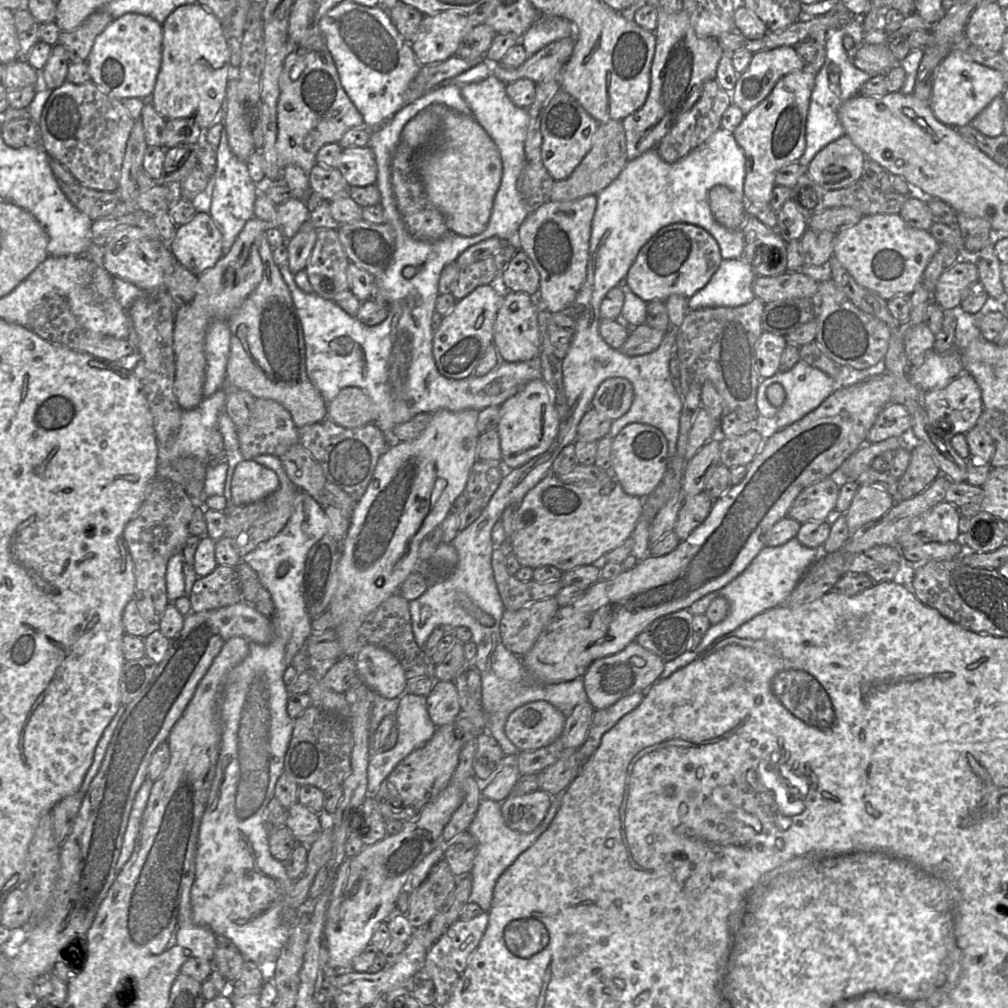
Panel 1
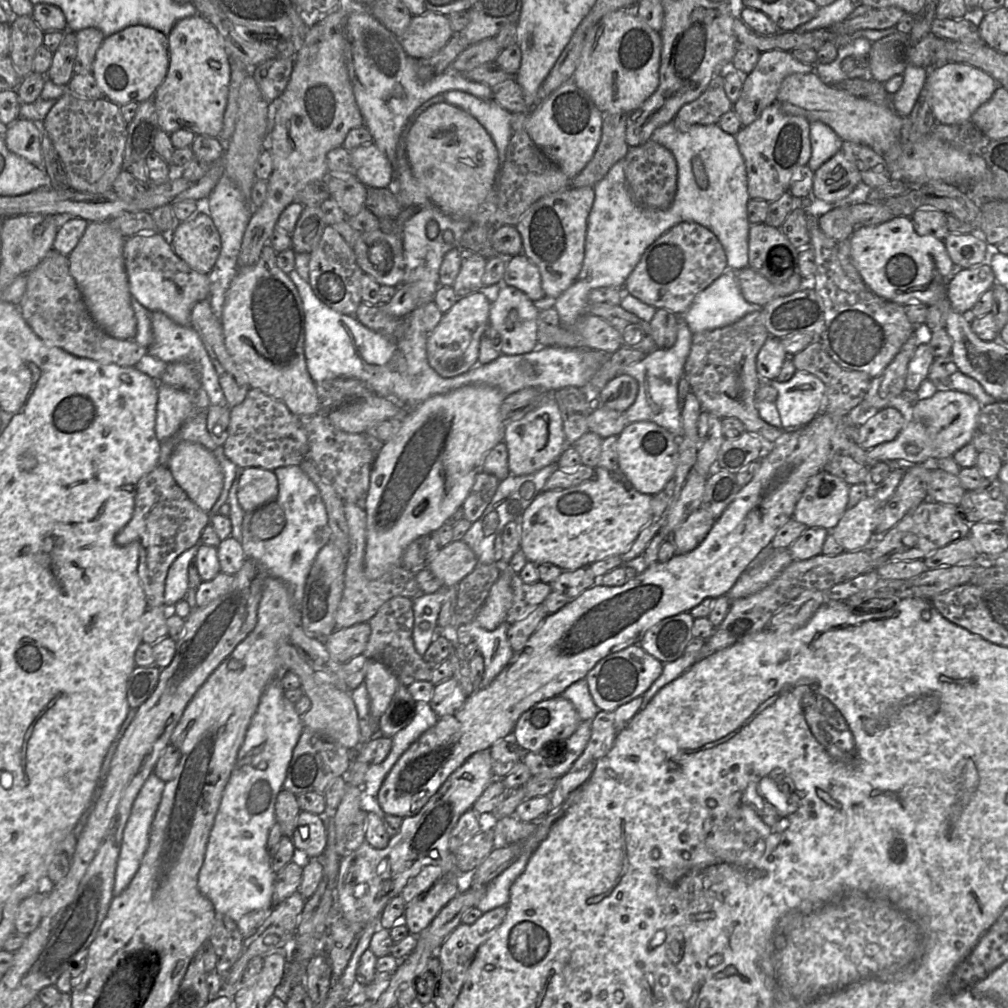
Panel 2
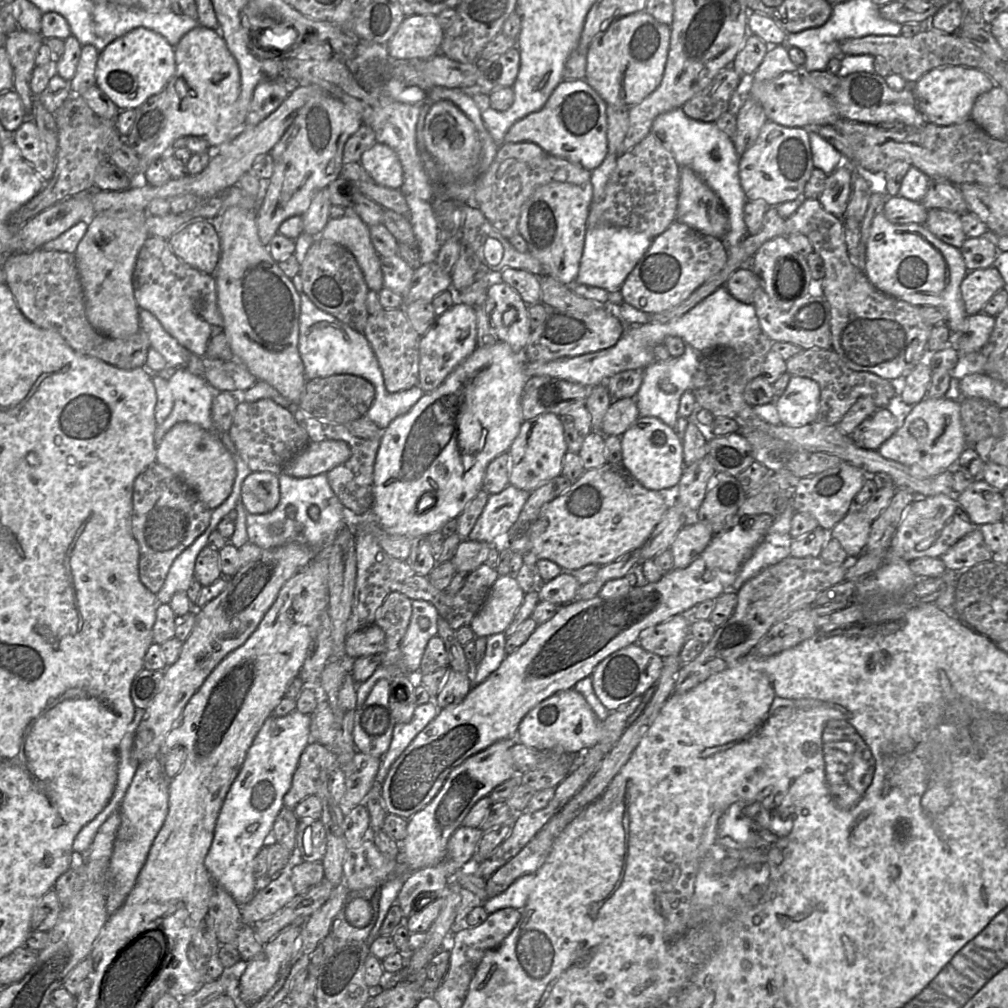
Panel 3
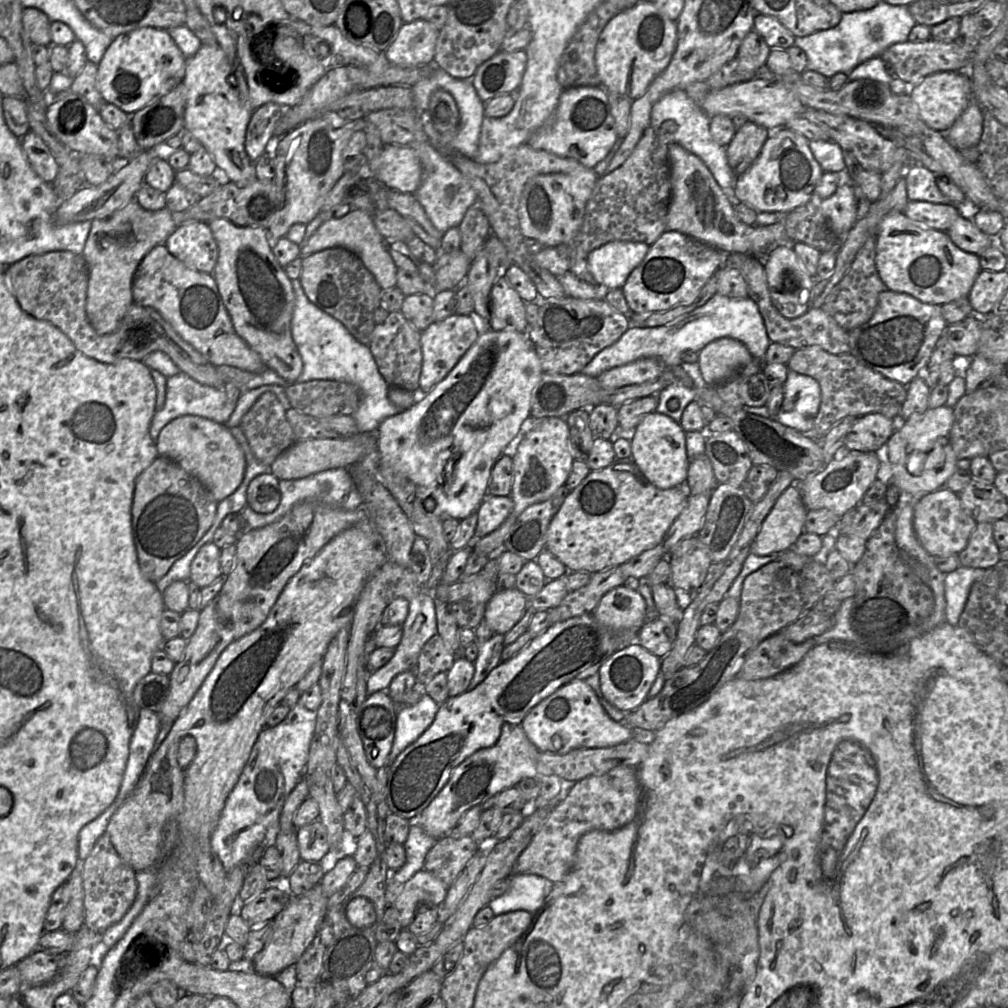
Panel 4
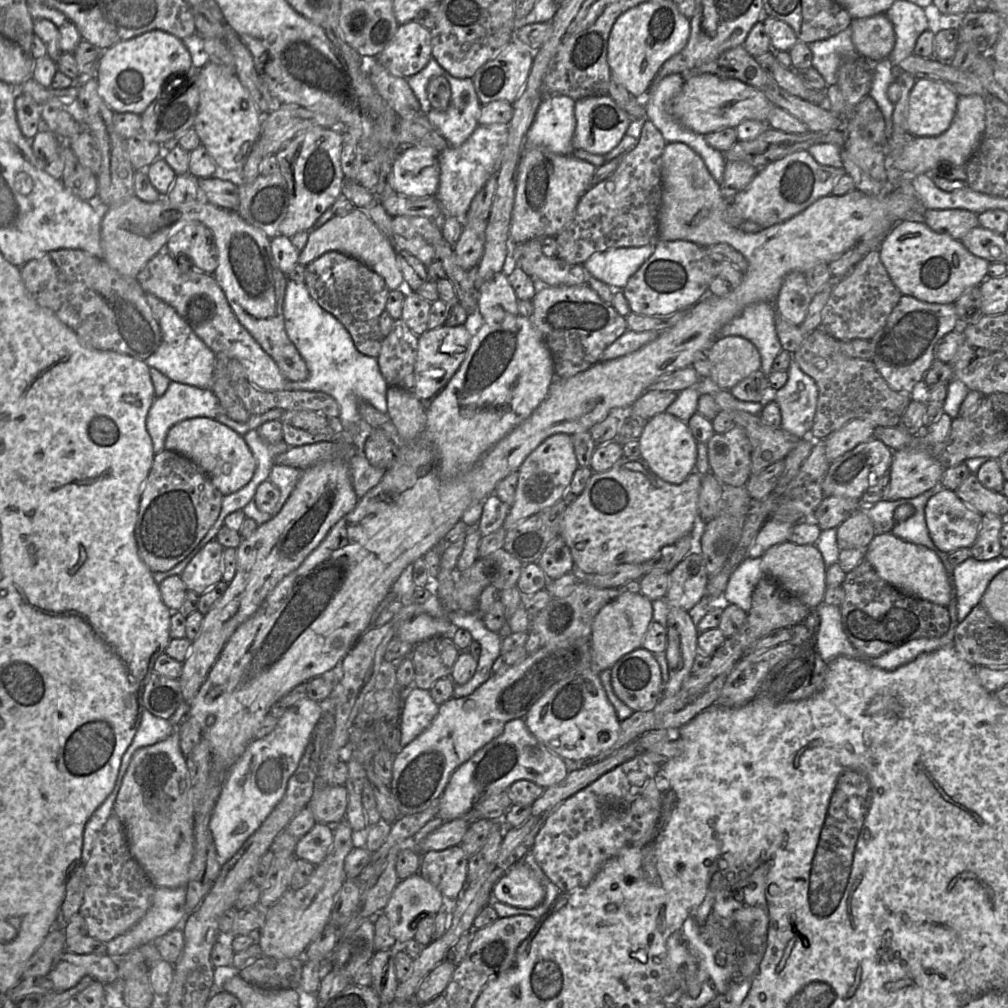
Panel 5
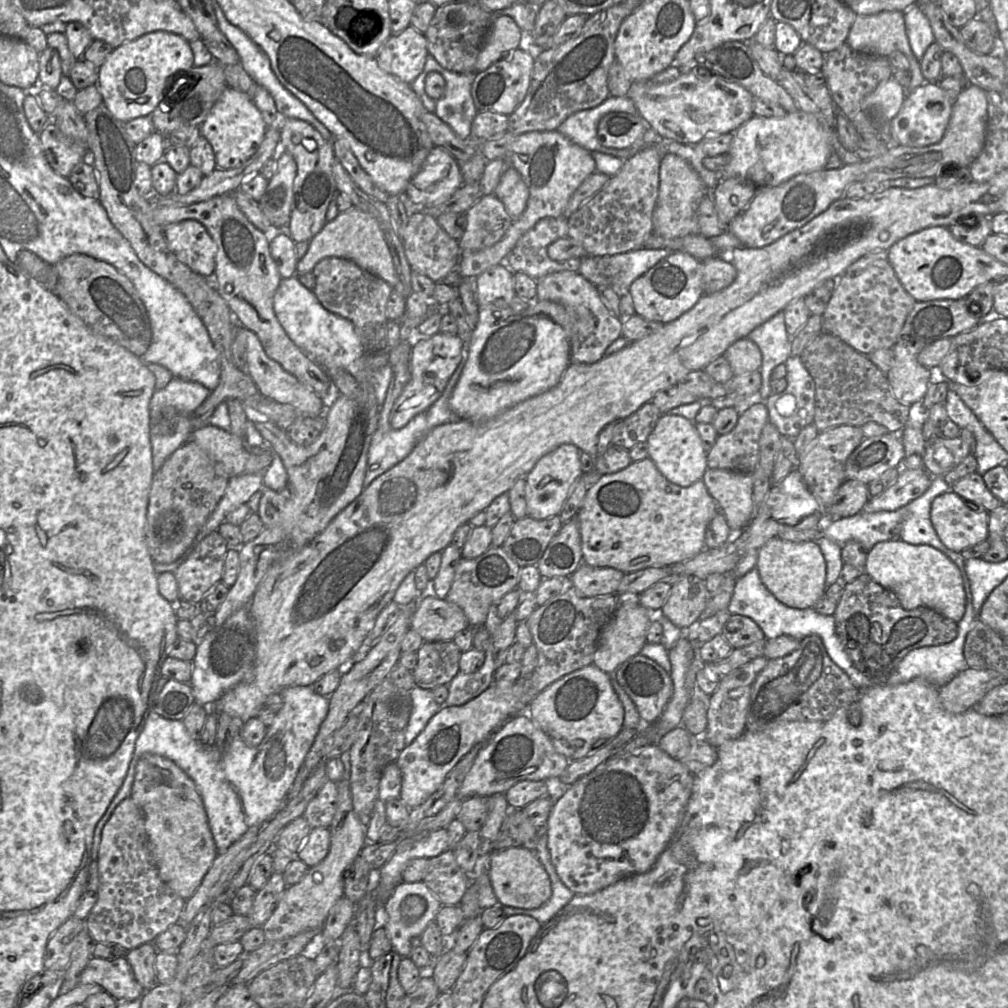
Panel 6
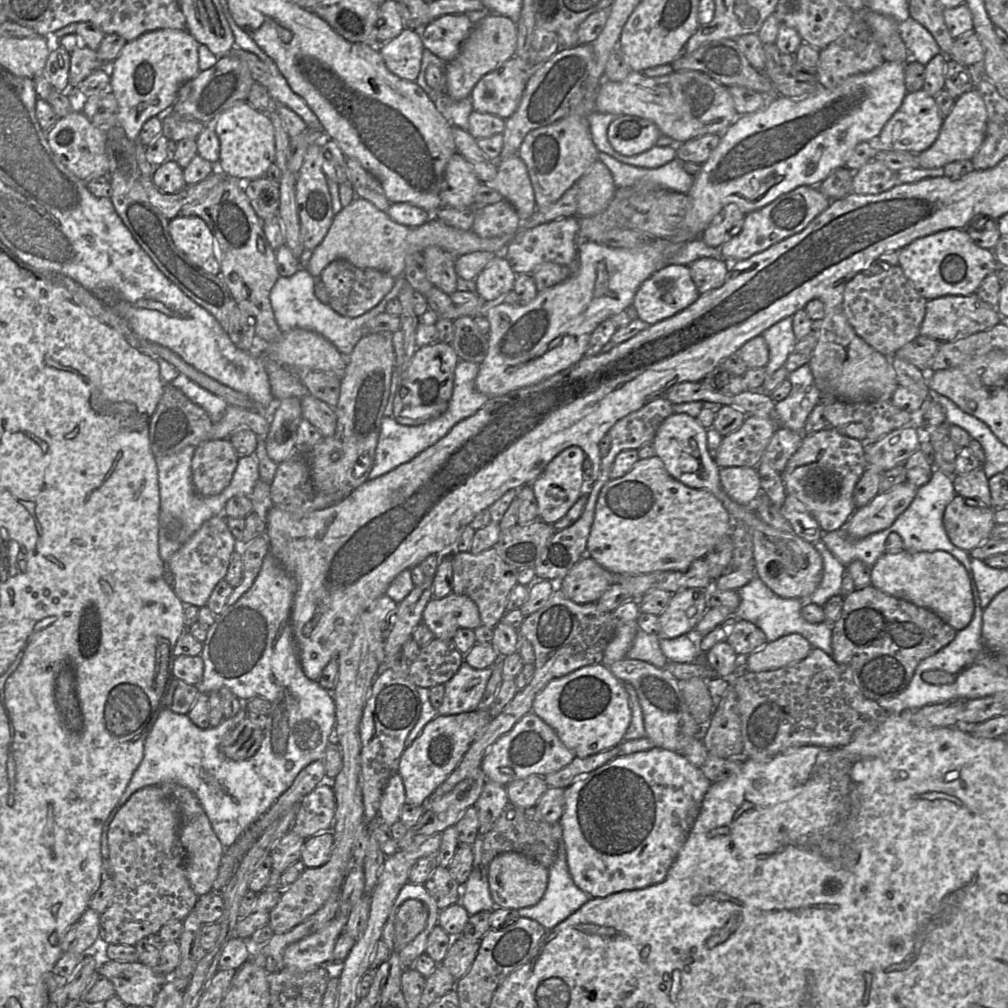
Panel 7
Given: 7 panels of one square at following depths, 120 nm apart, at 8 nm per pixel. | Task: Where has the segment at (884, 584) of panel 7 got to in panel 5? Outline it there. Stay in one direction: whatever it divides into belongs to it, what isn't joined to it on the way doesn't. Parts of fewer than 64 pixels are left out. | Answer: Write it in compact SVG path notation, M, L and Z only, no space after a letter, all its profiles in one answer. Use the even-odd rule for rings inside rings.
M891 532L876 535L864 551L864 558L876 573L904 595L927 600L947 608L952 586L939 556L929 548L906 542Z

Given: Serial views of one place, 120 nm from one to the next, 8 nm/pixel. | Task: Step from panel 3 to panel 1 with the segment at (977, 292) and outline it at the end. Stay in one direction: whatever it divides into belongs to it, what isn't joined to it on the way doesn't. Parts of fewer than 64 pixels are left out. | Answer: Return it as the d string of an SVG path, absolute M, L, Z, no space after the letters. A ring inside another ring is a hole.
M971 258L960 259L939 277L933 291L933 301L942 310L949 310L960 306L962 293L974 282L979 281L978 268Z

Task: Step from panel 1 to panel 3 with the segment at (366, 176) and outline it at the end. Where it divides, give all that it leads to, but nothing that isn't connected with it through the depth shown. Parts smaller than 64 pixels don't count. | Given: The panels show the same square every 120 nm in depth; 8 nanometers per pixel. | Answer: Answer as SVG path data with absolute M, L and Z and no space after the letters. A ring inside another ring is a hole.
M376 141L362 154L359 163L377 184L400 190L403 169L397 154L389 146Z

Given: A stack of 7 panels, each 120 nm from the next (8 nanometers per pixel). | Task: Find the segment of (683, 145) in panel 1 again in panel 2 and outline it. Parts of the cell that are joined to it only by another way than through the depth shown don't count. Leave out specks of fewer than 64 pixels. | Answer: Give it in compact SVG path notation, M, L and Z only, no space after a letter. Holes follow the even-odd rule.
M724 74L715 76L704 92L694 101L685 104L674 118L680 130L691 125L717 124L720 118L733 108L724 89Z

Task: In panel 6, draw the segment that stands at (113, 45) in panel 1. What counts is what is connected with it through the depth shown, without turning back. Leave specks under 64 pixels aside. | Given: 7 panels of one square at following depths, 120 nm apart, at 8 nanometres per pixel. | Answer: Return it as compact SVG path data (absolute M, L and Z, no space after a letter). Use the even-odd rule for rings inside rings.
M153 31L132 41L127 41L113 49L105 62L98 68L98 88L103 96L103 103L117 119L127 122L140 116L150 115L164 99L167 92L167 81L181 78L180 72L194 66L194 54L189 41L169 31Z

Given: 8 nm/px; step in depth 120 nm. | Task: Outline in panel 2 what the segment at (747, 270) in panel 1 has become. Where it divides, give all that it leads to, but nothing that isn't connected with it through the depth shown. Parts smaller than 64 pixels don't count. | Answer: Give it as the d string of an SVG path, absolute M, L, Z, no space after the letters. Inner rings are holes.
M727 269L679 316L692 334L730 325L753 311L761 310L762 306L745 300L736 273Z

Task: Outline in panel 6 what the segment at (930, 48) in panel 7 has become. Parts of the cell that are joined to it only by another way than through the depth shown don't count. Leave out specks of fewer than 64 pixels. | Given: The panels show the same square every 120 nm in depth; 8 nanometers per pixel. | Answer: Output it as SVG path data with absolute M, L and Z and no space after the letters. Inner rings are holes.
M918 3L910 6L903 14L909 45L916 58L920 60L927 48L935 42L930 21Z

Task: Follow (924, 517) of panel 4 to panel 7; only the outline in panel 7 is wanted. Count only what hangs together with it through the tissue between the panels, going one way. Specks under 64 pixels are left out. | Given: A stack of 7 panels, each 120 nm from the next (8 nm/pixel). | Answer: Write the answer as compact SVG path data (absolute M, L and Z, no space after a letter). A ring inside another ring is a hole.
M956 495L947 505L943 525L950 541L970 552L991 537L996 525L992 507L969 505L972 499Z

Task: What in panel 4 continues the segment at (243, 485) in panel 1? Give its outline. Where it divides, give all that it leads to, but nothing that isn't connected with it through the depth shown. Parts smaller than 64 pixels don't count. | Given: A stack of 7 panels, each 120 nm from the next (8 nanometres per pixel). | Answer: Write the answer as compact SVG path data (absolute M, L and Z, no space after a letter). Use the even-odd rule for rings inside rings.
M270 472L253 478L248 485L247 506L257 513L273 512L280 503L279 479Z

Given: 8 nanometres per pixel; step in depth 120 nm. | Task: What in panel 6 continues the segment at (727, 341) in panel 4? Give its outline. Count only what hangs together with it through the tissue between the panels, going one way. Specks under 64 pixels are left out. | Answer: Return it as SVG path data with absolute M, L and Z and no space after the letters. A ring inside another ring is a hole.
M747 337L731 344L722 356L728 360L734 376L759 371L762 365L760 348Z

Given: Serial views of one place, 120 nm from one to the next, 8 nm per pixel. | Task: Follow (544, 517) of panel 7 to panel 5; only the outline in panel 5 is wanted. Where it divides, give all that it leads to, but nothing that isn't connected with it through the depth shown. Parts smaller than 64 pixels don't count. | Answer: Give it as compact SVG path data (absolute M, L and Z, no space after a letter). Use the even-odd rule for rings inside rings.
M564 433L554 434L544 440L518 469L518 483L514 503L502 528L512 529L522 520L553 506L563 498L569 487L575 471L579 468L574 452L572 436Z

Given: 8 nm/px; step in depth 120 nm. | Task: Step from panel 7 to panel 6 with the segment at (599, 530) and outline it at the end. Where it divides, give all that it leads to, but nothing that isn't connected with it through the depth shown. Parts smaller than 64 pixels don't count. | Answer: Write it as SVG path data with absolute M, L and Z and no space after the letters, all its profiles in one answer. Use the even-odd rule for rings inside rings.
M649 458L632 462L625 469L600 476L589 486L576 517L581 536L582 562L593 567L610 567L624 574L646 568L670 567L694 558L705 547L706 529L720 512L703 480L680 487L667 480Z

